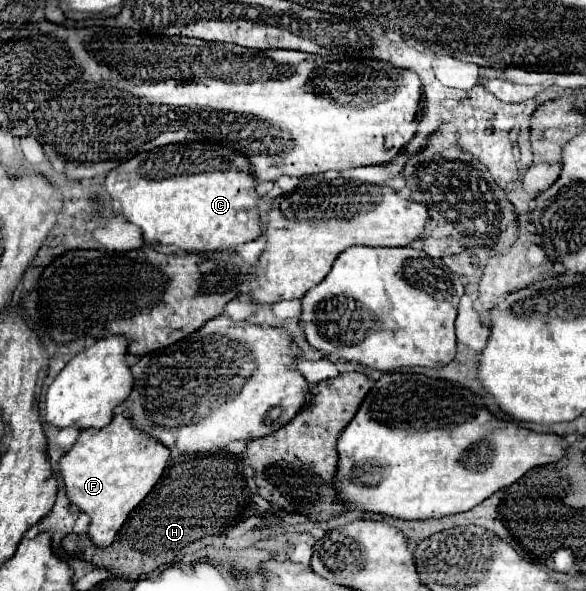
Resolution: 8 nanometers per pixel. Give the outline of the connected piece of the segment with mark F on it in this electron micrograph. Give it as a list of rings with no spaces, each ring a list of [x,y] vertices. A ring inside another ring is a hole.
[[[125,412],[115,414],[105,428],[81,430],[77,442],[59,460],[59,476],[69,502],[89,516],[87,536],[97,548],[107,548],[113,542],[129,512],[161,478],[167,460],[169,450],[161,442],[133,430]]]

